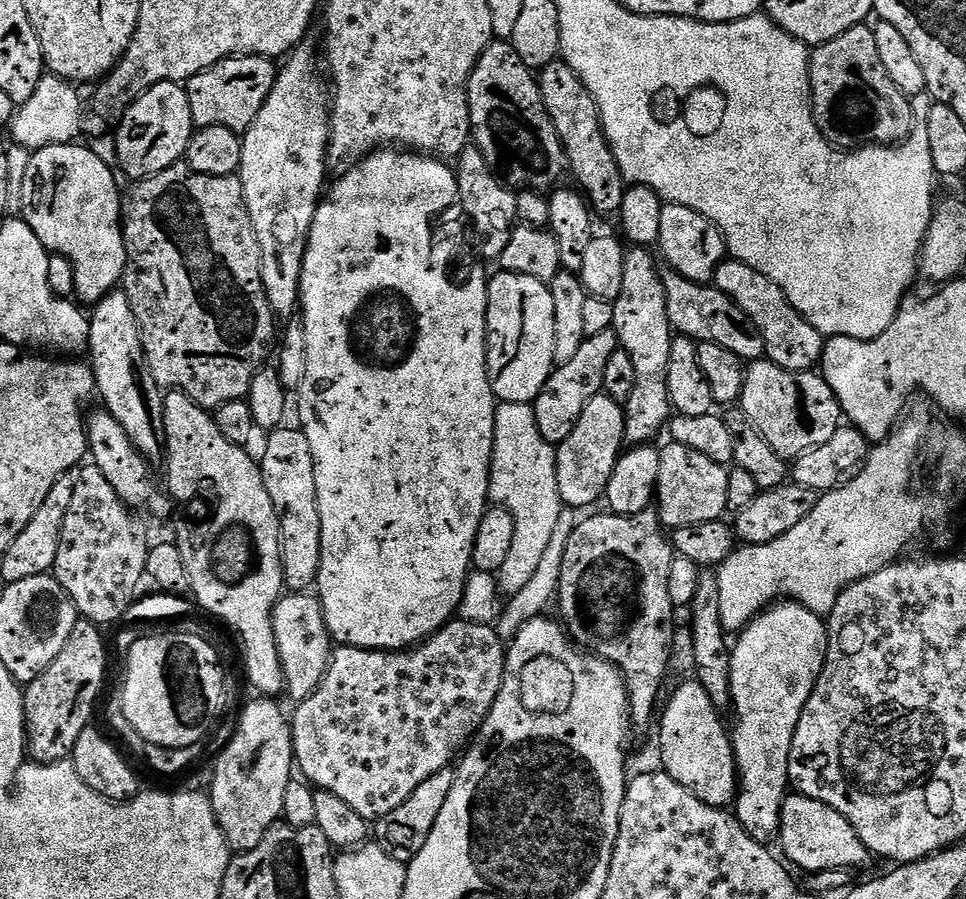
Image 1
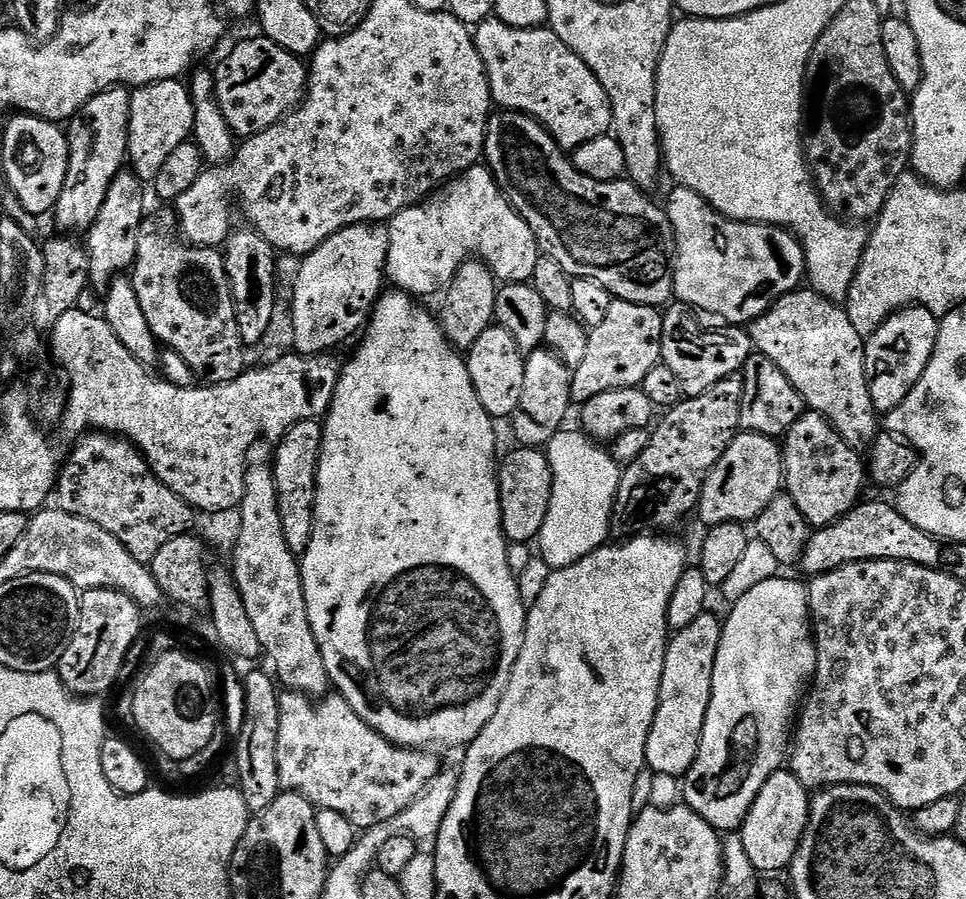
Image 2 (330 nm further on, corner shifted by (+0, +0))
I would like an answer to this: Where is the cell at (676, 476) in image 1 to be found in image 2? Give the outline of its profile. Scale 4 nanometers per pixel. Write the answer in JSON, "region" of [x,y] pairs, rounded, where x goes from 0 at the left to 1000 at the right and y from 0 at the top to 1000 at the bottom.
{"region":[[[763,481],[761,487],[752,496],[752,505],[743,509],[739,523],[729,534],[725,546],[725,560],[723,562],[723,575],[729,582],[730,588],[738,587],[744,583],[768,583],[782,581],[785,572],[801,558],[801,554],[808,551],[812,543],[812,505],[808,495],[800,486],[790,485],[784,481]]]}

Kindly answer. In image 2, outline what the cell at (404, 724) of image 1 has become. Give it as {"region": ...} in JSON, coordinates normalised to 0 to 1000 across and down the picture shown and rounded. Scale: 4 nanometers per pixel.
{"region":[[[294,768],[290,770],[290,784],[288,785],[288,870],[291,878],[296,881],[307,881],[313,883],[327,900],[336,899],[337,901],[347,901],[349,905],[354,905],[357,910],[362,910],[371,923],[378,923],[383,920],[391,919],[392,915],[402,914],[433,889],[446,868],[458,858],[458,851],[450,835],[447,834],[423,834],[414,831],[413,828],[406,828],[395,816],[391,816],[371,794],[366,794],[366,785],[358,781],[356,775],[351,772],[340,772],[331,778],[324,778],[318,774],[316,770],[304,770]]]}

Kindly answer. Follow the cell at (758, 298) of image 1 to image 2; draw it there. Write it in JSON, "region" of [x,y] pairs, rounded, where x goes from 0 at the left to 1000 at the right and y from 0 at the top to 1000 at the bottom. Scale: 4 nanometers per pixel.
{"region":[[[832,318],[802,334],[793,349],[778,357],[776,373],[780,388],[797,398],[818,420],[818,429],[826,434],[833,451],[848,463],[854,463],[879,498],[903,497],[913,472],[907,468],[909,459],[905,447],[901,447],[896,425],[896,378],[884,367],[877,341]]]}

